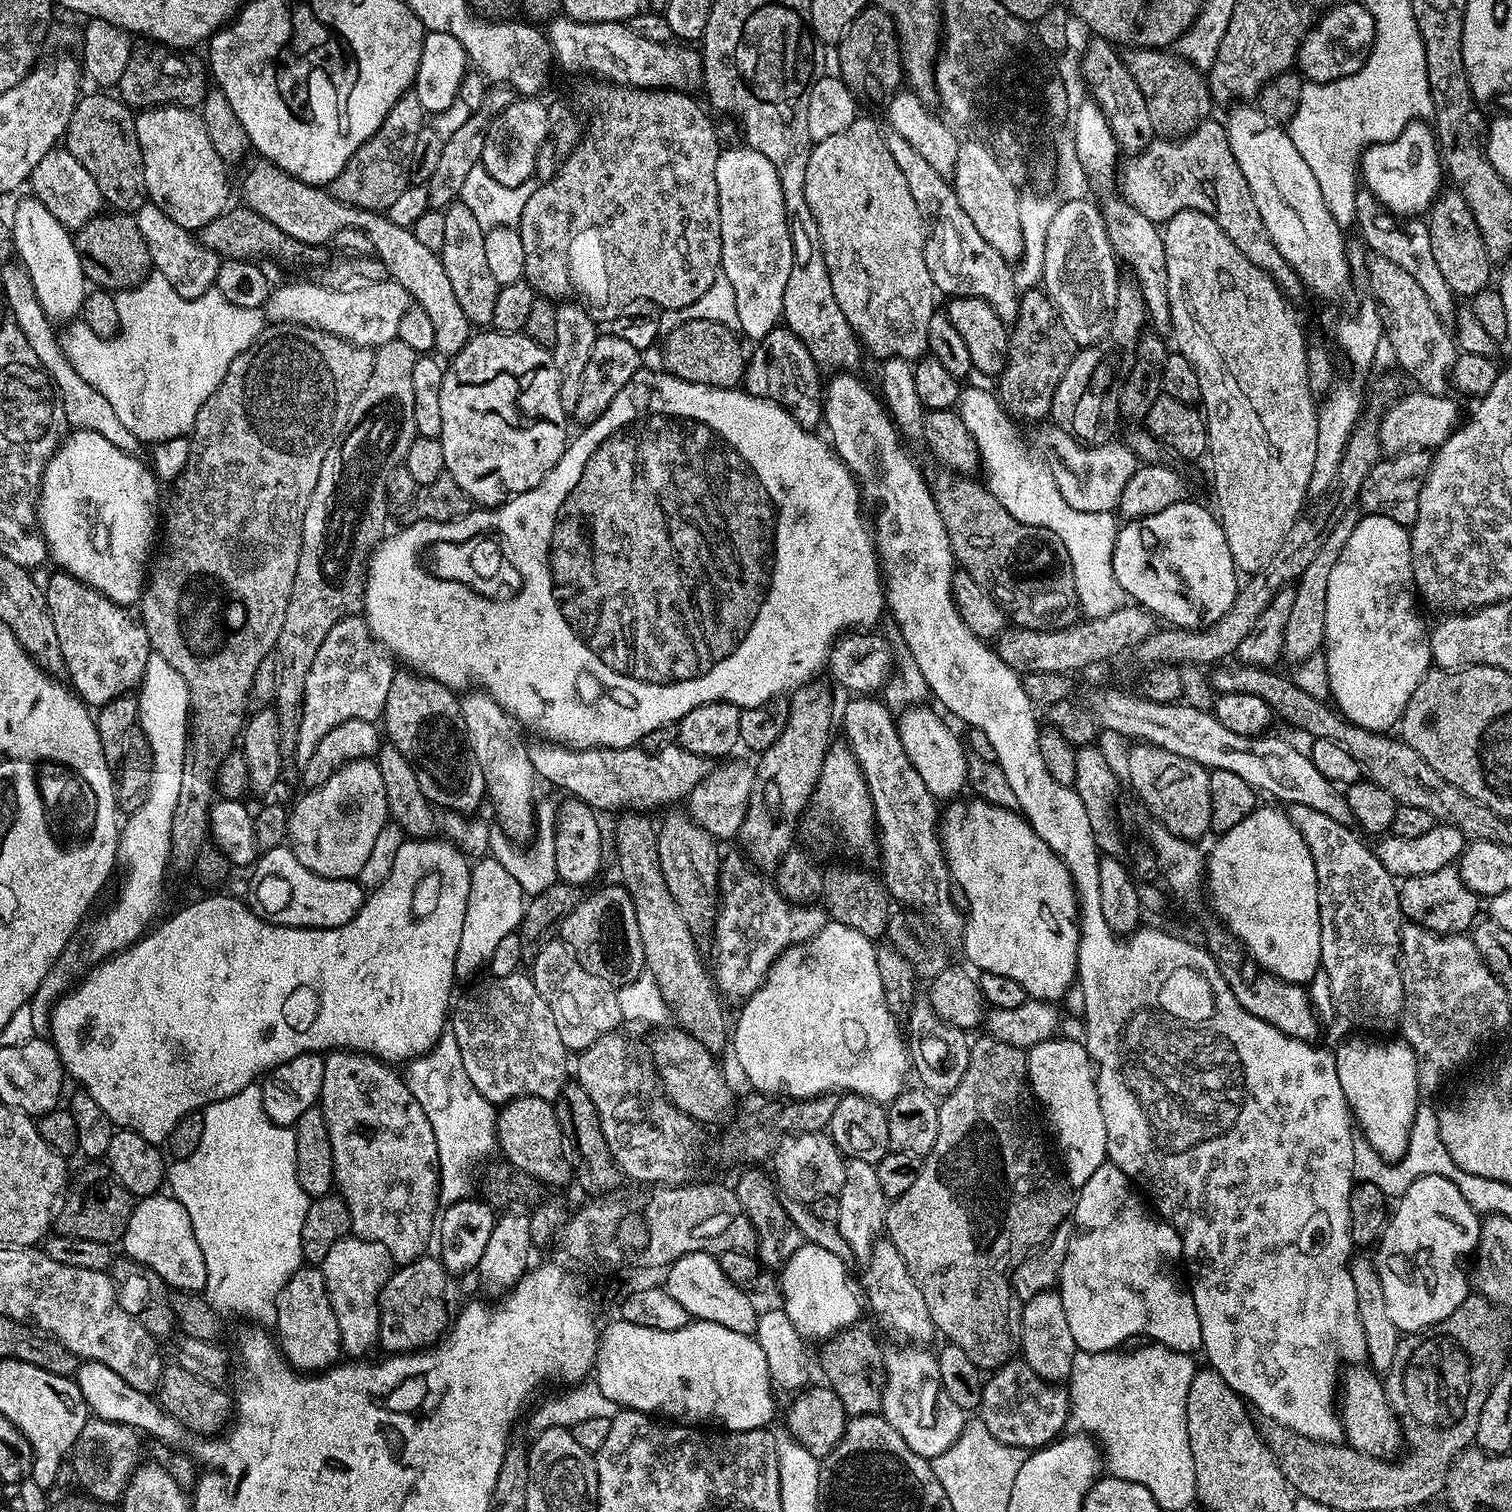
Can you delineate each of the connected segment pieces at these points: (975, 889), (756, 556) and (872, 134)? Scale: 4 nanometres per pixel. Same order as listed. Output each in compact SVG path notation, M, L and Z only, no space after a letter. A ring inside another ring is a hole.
M982 799L975 801L976 808L948 808L943 809L942 823L939 825L940 843L944 846L944 859L948 862L948 875L952 877L955 887L964 891L968 899L968 912L966 908L966 923L962 933L964 939L964 952L968 960L973 964L973 969L990 974L1003 974L1006 978L1014 978L1022 986L1022 990L1028 992L1033 1000L1047 1000L1049 1002L1060 1002L1067 997L1069 988L1073 987L1077 979L1076 959L1078 958L1078 942L1080 941L1080 922L1078 919L1078 897L1076 885L1072 883L1066 866L1042 838L1029 826L1019 811L1002 806L994 806Z
M641 370L637 372L635 378L626 382L626 386L610 402L606 414L598 418L593 424L587 425L580 433L571 437L570 443L564 449L562 458L546 474L546 478L537 488L531 488L528 492L523 492L512 497L495 510L473 510L467 512L458 520L451 520L443 524L434 522L427 518L416 518L409 528L404 528L401 532L389 535L380 541L374 551L371 553L371 559L367 562L367 576L364 578L364 610L363 618L368 624L370 634L376 640L377 644L385 652L391 654L397 661L400 660L405 669L420 673L421 676L429 676L431 680L442 682L448 688L453 690L468 690L475 686L477 689L488 693L488 696L502 706L502 710L508 713L517 725L529 728L539 739L549 741L553 744L559 744L566 748L635 748L639 745L640 740L650 730L658 730L667 724L676 724L694 706L702 706L710 702L725 700L731 704L736 704L740 709L753 708L762 706L768 700L774 700L791 693L793 690L805 685L811 684L817 679L816 676L821 671L825 671L828 662L828 651L832 645L840 639L841 635L849 630L872 630L872 627L880 620L880 615L886 612L886 584L882 579L882 569L880 566L880 557L876 551L876 541L874 539L873 529L864 521L864 516L860 513L862 509L862 493L859 484L856 483L852 471L842 463L840 457L830 447L827 439L816 437L815 431L804 428L794 417L782 406L778 406L773 400L764 400L760 396L752 396L750 393L741 390L739 387L734 388L713 388L711 384L695 384L686 382L677 376L671 376L666 370L660 372L647 372ZM496 531L500 535L500 540L492 536L488 544L496 548L500 544L500 552L504 555L504 561L501 562L500 568L508 572L513 568L516 576L520 581L512 588L512 580L508 576L503 576L500 572L488 568L484 573L472 572L472 559L480 556L484 548L480 544L472 545L471 540L475 536L480 536L483 532Z
M857 118L850 126L846 126L846 130L842 130L842 134L834 134L831 138L822 138L815 141L810 154L810 162L806 162L806 202L810 206L810 210L814 214L814 218L818 222L818 234L822 238L822 250L826 258L826 270L830 274L830 286L834 286L834 298L838 298L838 306L842 309L842 314L846 314L846 322L850 322L850 326L856 331L856 338L860 341L865 349L868 348L877 356L877 361L883 362L890 358L902 358L903 360L911 360L913 362L921 359L928 352L928 335L930 334L930 318L938 311L936 300L938 293L934 286L934 278L930 278L930 270L926 270L926 258L924 257L924 223L922 222L922 214L918 210L918 202L914 202L913 196L910 194L910 186L906 186L906 178L902 175L902 170L898 170L898 162L894 162L894 154L890 154L888 149L888 141L885 133L880 133L880 128L872 120L864 120Z

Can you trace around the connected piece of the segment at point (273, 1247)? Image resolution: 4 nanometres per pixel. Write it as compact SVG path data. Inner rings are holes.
M255 1083L246 1086L238 1094L230 1094L230 1098L215 1100L203 1109L204 1125L202 1126L202 1142L198 1142L198 1150L190 1154L185 1160L172 1160L166 1172L166 1184L170 1189L170 1195L186 1208L190 1216L190 1223L193 1226L194 1236L201 1247L202 1255L206 1262L206 1286L202 1291L205 1300L209 1301L213 1308L221 1314L229 1312L232 1316L245 1316L245 1321L256 1326L272 1326L276 1323L276 1299L286 1286L286 1282L305 1263L302 1254L302 1222L306 1222L306 1210L310 1198L298 1186L296 1177L296 1133L291 1127L283 1124L275 1124L266 1114L262 1106L262 1090L260 1084Z

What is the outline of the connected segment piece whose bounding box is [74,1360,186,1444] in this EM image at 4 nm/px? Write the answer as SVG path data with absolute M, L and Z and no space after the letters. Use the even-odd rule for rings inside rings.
M85 1360L77 1367L74 1377L78 1390L82 1390L82 1398L86 1398L88 1411L95 1419L109 1420L112 1424L125 1424L128 1428L137 1433L149 1432L156 1440L164 1444L176 1444L183 1436L186 1436L186 1429L168 1412L161 1409L159 1403L136 1404L138 1393L134 1386L130 1386L114 1370L102 1366L102 1362Z

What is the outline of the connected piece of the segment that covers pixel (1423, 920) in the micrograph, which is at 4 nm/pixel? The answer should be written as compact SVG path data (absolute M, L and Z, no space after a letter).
M1452 870L1425 876L1405 876L1398 885L1398 902L1403 919L1443 936L1467 933L1477 919L1476 911L1482 908L1481 897L1471 892Z

